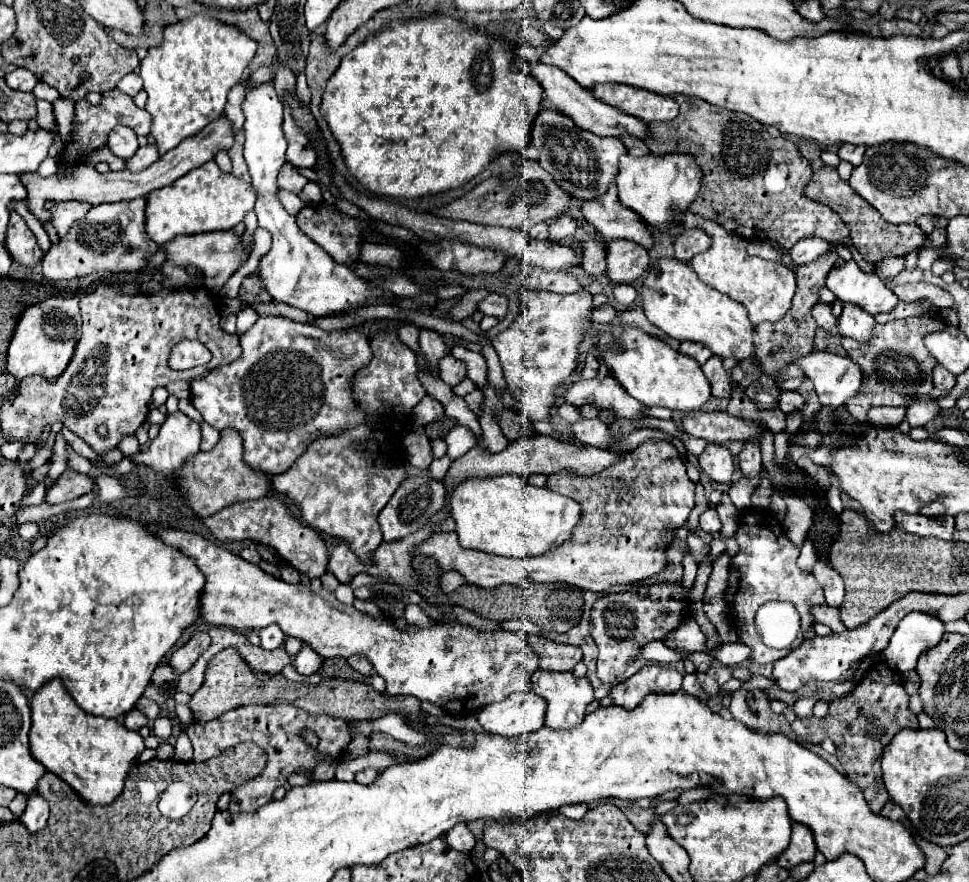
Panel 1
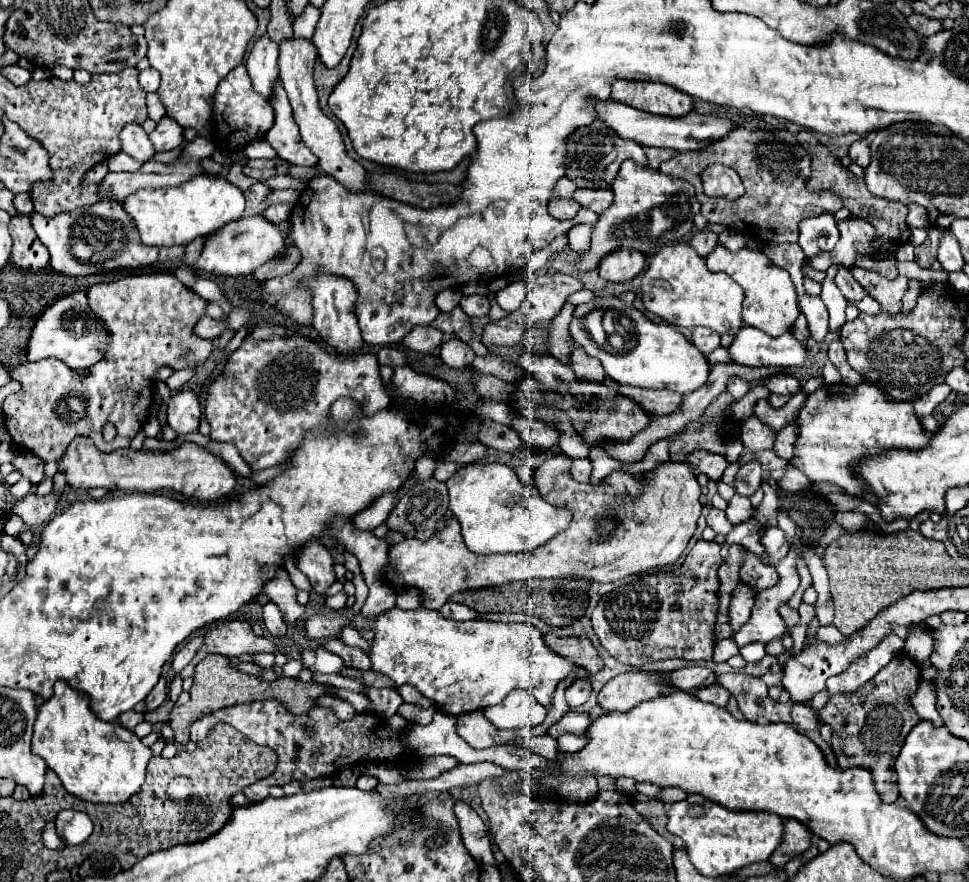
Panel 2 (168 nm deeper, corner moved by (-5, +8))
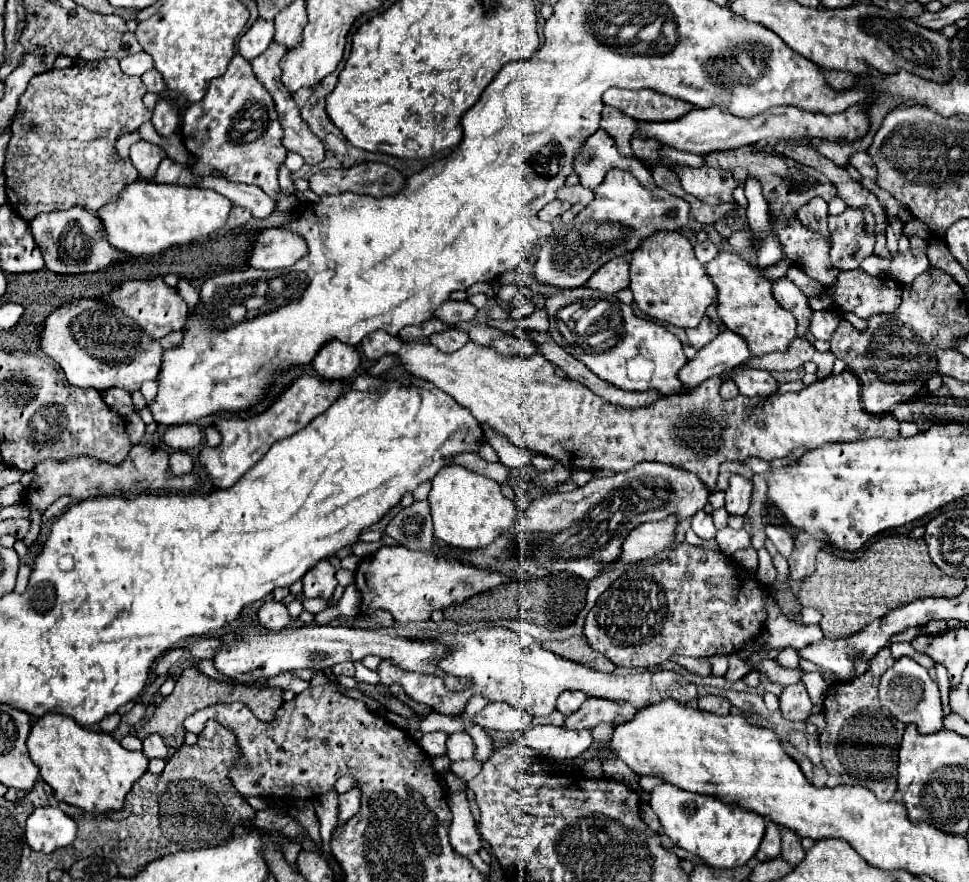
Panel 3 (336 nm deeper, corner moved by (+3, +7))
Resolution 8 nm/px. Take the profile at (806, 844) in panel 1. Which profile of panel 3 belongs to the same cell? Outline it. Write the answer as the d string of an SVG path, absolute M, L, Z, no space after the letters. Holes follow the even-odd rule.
M770 822L766 824L766 834L764 834L764 840L760 844L760 850L756 854L756 858L760 862L766 862L766 860L774 860L776 856L780 856L782 852L782 838L780 838L780 826Z

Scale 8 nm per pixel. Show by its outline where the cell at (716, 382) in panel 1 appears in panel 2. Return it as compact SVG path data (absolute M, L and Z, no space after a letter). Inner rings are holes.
M730 379L730 383L728 383L728 393L730 393L734 399L742 399L748 391L750 391L748 381L744 381L744 379Z

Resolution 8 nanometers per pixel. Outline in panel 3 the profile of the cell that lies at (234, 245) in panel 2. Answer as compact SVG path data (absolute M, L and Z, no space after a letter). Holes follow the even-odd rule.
M266 228L256 234L250 250L250 266L256 270L288 268L306 254L306 242L294 232Z

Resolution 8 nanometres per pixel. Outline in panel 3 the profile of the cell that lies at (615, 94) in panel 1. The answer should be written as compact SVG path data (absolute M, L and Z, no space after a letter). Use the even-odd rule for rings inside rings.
M610 88L608 92L604 92L604 104L624 112L634 120L644 120L644 122L676 120L694 108L684 100L674 100L670 96L662 96L652 90L632 92L620 88Z

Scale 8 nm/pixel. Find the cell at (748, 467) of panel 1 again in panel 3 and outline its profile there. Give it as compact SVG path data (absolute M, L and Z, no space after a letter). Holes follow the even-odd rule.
M734 474L730 478L730 486L726 490L726 510L730 514L746 514L750 508L750 498L752 498L752 484L740 476Z

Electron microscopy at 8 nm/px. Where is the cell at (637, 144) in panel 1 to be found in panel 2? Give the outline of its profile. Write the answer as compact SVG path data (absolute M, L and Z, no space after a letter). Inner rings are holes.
M644 147L644 153L646 153L646 157L648 157L648 161L650 161L650 167L652 169L658 169L660 167L660 163L662 161L668 161L668 159L672 159L672 157L676 157L678 155L678 151L670 151L670 149L656 149L656 147Z

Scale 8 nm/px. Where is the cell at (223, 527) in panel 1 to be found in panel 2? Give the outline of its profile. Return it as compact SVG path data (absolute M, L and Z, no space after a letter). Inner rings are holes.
M318 541L308 543L306 547L302 547L298 551L298 555L296 555L296 567L310 579L312 589L318 595L324 595L326 589L336 581L332 555Z

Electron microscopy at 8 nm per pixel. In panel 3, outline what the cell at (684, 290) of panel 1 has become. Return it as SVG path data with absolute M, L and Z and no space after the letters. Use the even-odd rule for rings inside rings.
M658 232L658 236L650 236L640 244L630 262L630 290L644 314L680 328L698 326L708 306L716 304L716 288L706 276L706 268L696 260L690 240L678 232Z

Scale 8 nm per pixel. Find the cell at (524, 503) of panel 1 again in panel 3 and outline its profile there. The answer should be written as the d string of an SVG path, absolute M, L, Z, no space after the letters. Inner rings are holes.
M464 466L440 468L432 478L432 490L428 494L434 520L434 536L448 542L450 546L474 550L486 548L498 536L510 532L518 522L518 508L514 500L508 500L500 492L500 484L492 478L476 474Z

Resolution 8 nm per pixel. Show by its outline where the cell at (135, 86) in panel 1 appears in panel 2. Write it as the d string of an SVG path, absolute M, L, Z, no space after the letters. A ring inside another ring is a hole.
M146 69L146 71L140 71L140 85L144 91L158 91L160 87L160 75L156 69Z

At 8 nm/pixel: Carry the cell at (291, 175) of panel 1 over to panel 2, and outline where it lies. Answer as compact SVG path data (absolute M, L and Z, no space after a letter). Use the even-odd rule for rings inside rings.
M278 81L272 87L270 103L276 111L274 127L266 133L266 141L280 153L280 157L292 165L306 165L312 167L318 163L318 157L302 143L298 125L294 123L290 103L286 97L286 91L282 89L282 83Z

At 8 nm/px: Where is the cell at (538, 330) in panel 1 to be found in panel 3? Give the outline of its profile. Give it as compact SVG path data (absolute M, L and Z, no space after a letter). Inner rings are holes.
M528 298L528 300L524 300L518 308L512 310L512 318L528 318L534 310L536 310L536 304L534 304L532 298Z

